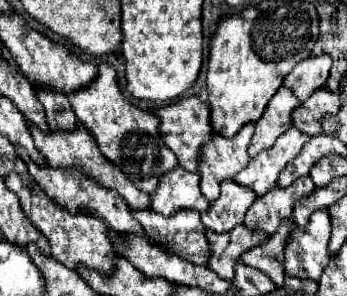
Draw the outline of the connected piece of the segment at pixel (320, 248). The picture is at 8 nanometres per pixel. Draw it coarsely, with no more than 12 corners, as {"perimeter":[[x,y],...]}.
{"perimeter":[[316,210],[284,248],[288,276],[318,280],[328,266],[330,216]]}

